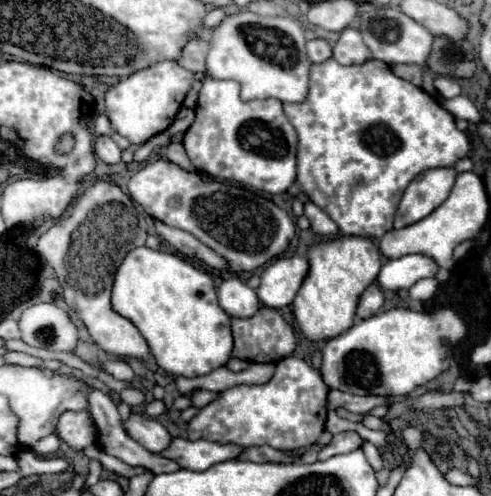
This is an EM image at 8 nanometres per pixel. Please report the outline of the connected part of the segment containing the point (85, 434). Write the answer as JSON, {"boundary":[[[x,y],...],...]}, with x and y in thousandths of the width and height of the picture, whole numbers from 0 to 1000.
{"boundary":[[[132,829],[116,853],[116,877],[145,905],[173,905],[198,889],[198,861],[173,829]]]}

